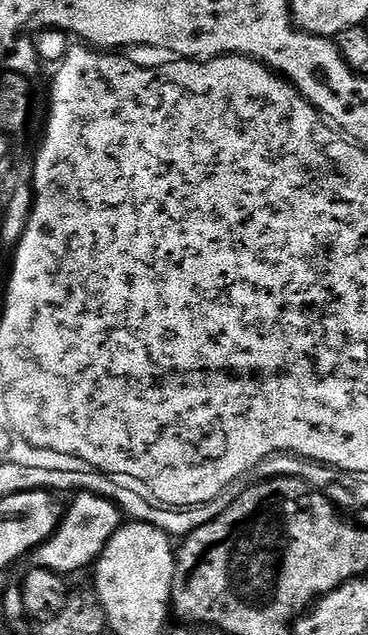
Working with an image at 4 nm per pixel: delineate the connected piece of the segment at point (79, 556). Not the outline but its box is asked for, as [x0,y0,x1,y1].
[30,491,123,576]

